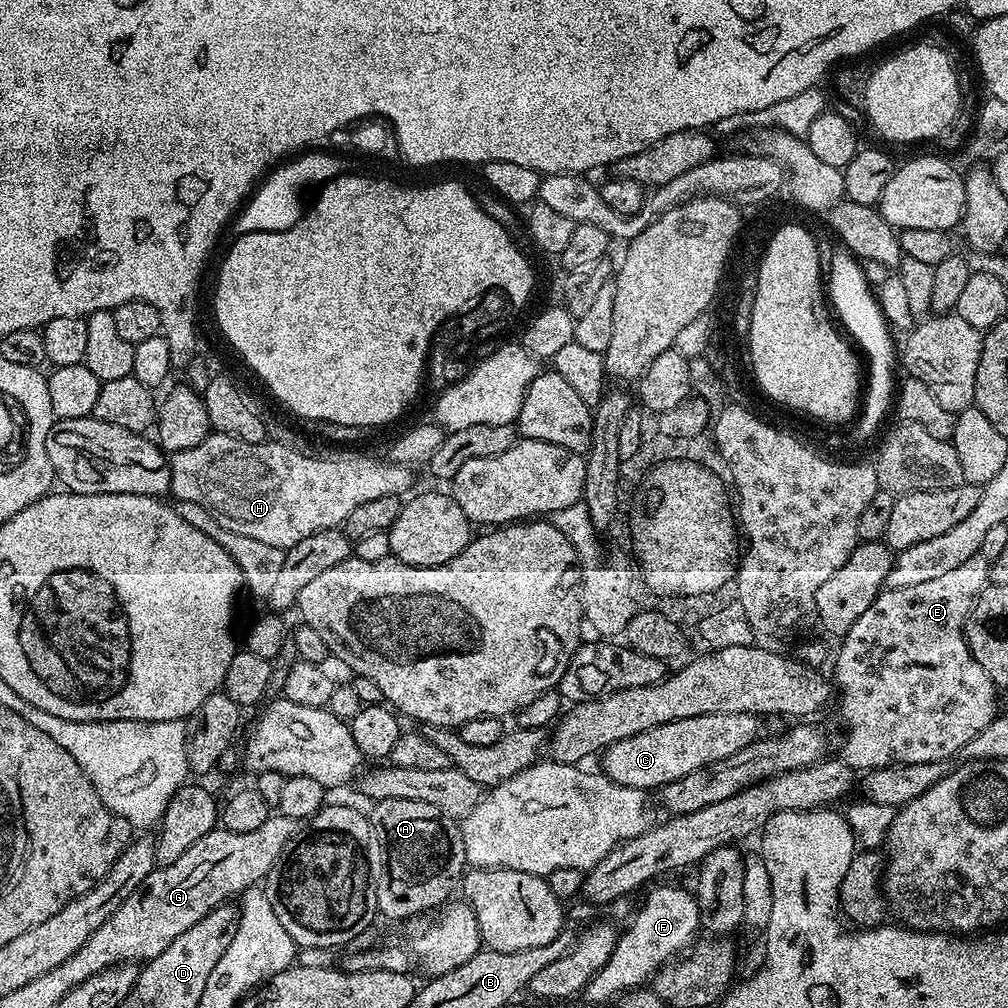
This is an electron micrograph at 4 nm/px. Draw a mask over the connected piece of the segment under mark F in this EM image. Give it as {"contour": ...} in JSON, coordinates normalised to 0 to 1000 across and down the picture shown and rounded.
{"contour":[[[679,881],[649,882],[640,891],[627,918],[614,926],[609,946],[605,946],[601,958],[589,966],[577,985],[578,991],[583,991],[587,996],[599,996],[602,992],[610,993],[627,981],[640,979],[660,956],[686,941],[691,932],[690,924],[695,924],[695,921],[694,899],[684,882],[683,885]]]}

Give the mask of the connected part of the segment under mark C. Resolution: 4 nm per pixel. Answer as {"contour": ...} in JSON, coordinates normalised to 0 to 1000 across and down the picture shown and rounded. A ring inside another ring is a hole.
{"contour":[[[743,706],[696,708],[661,716],[654,722],[646,722],[600,742],[597,747],[597,766],[610,778],[622,782],[654,784],[671,773],[680,772],[683,768],[701,762],[714,753],[731,748],[737,741],[744,740],[755,729],[754,718],[755,715]]]}

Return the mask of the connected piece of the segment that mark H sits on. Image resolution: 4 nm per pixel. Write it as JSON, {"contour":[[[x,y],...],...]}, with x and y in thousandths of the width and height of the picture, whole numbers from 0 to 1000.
{"contour":[[[211,428],[200,438],[196,438],[196,442],[188,442],[188,446],[170,449],[168,485],[175,496],[196,498],[196,502],[204,502],[206,511],[216,518],[216,522],[220,522],[224,526],[232,526],[232,530],[244,530],[244,534],[252,534],[256,538],[265,538],[268,542],[276,542],[285,546],[291,544],[296,538],[300,538],[300,534],[308,534],[308,530],[312,530],[315,526],[337,524],[347,510],[347,506],[351,506],[351,502],[359,502],[359,498],[367,498],[367,494],[379,494],[380,492],[400,493],[402,491],[401,487],[409,480],[410,465],[406,461],[395,460],[385,454],[376,456],[373,452],[364,452],[361,448],[353,447],[357,446],[337,446],[334,447],[337,448],[334,452],[313,452],[314,450],[288,446],[288,442],[280,442],[269,438],[261,440],[240,438],[236,435],[228,435],[224,431]]]}

